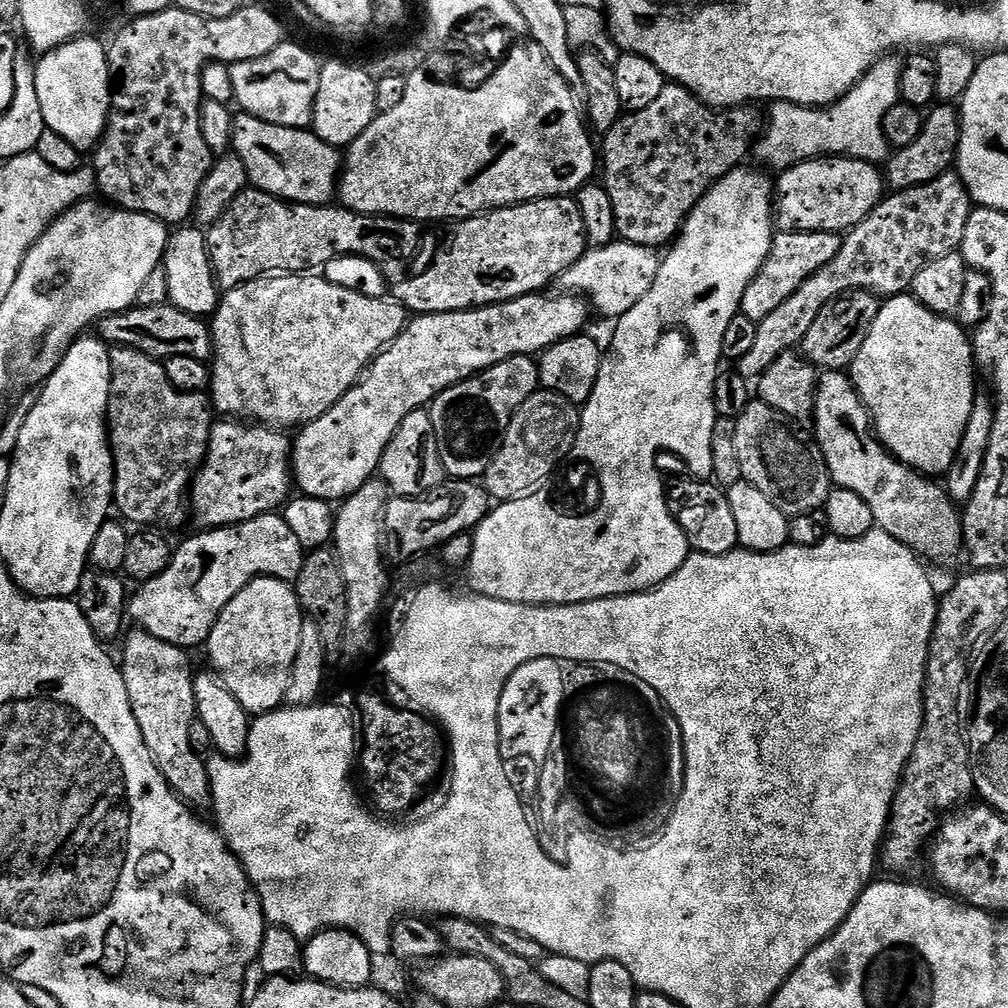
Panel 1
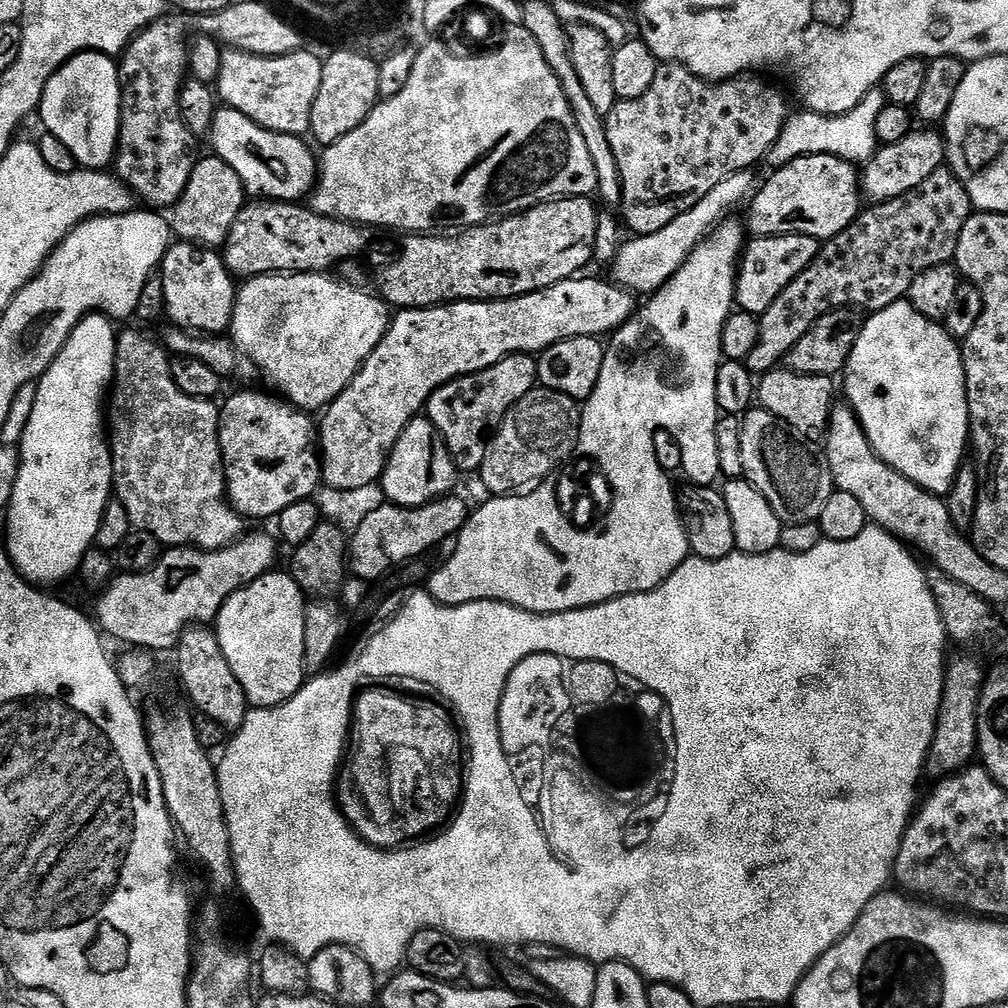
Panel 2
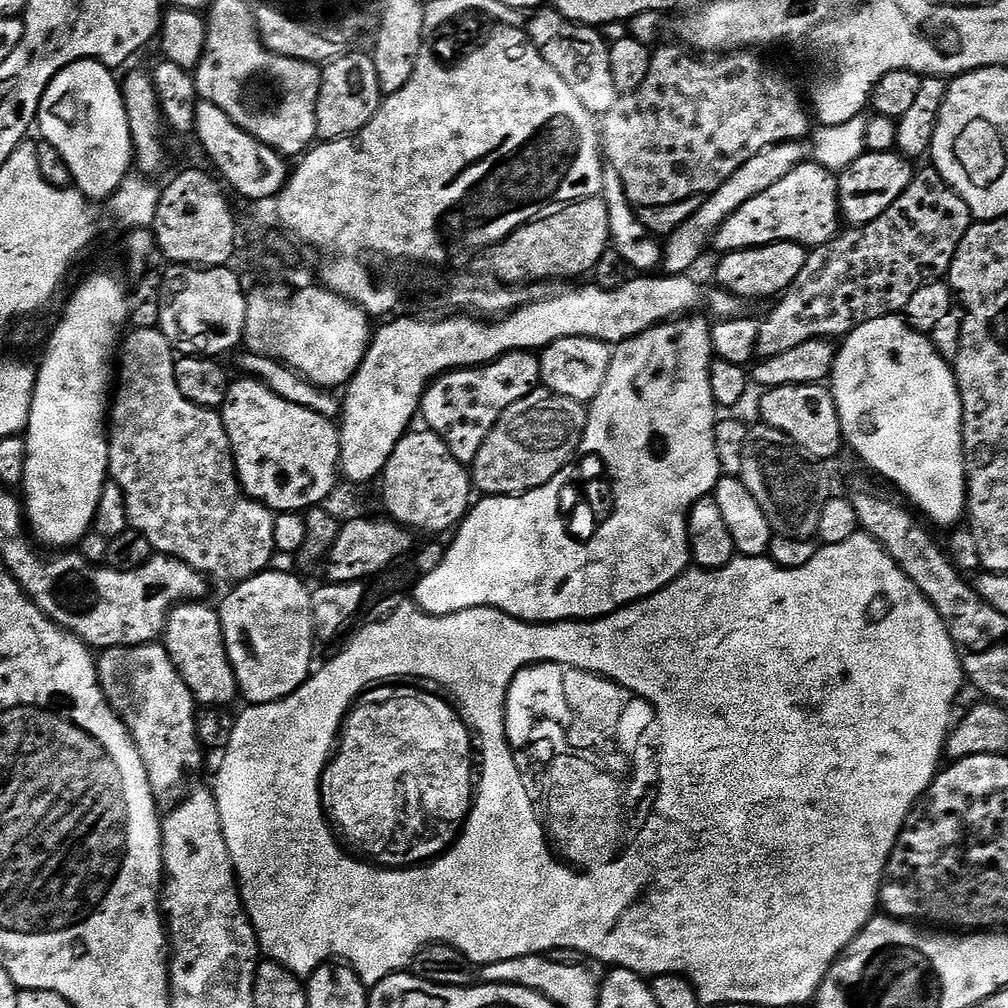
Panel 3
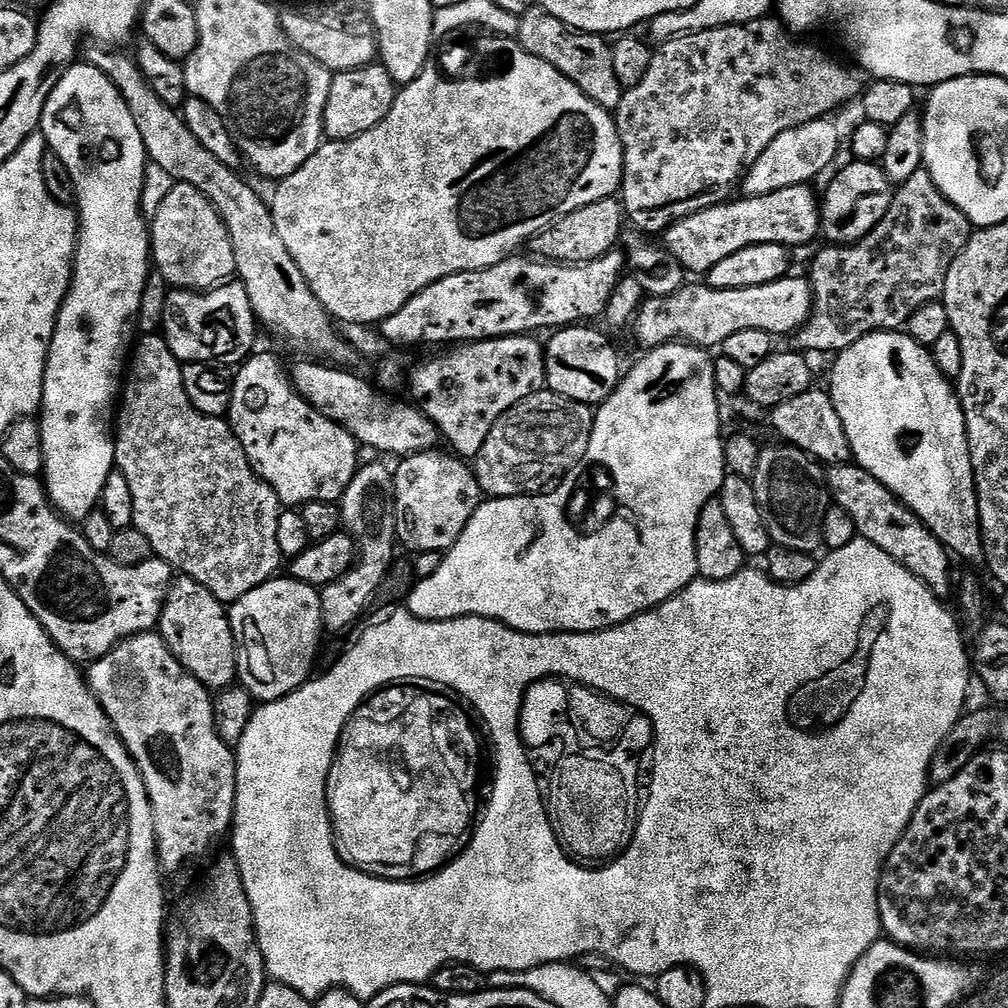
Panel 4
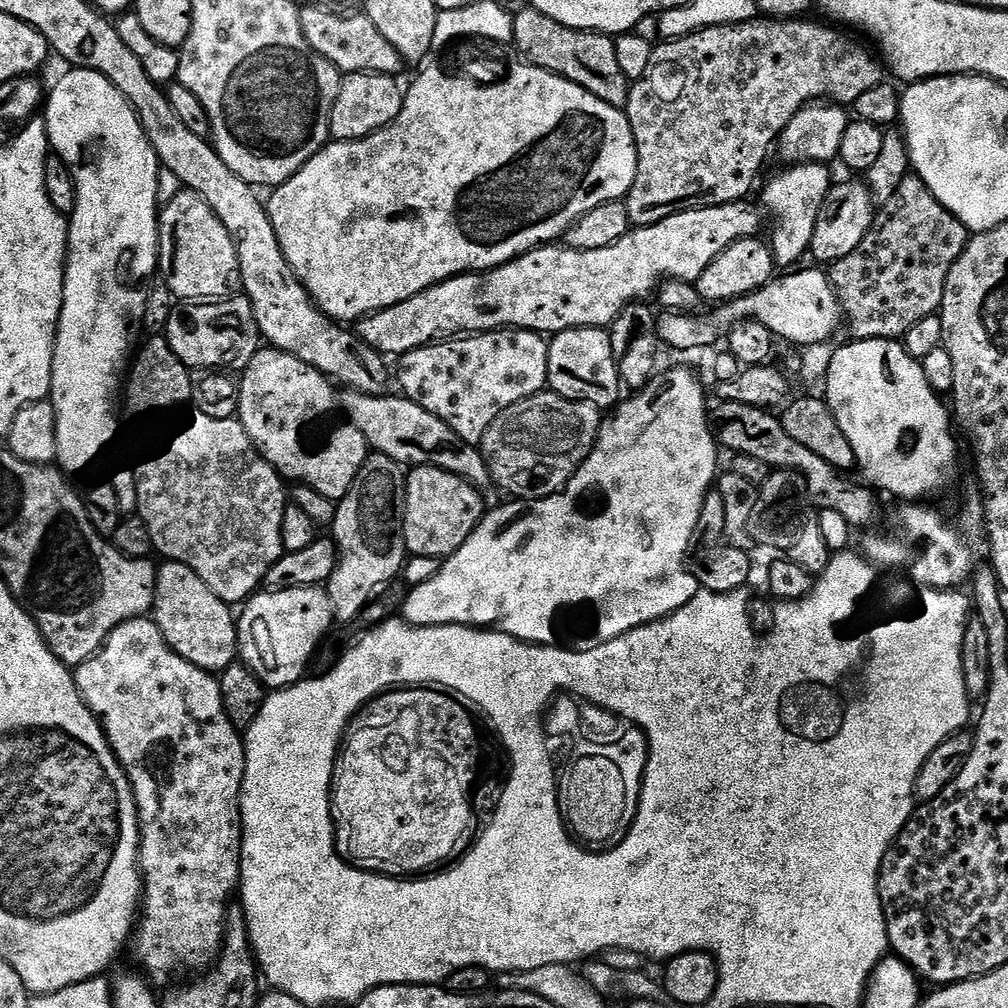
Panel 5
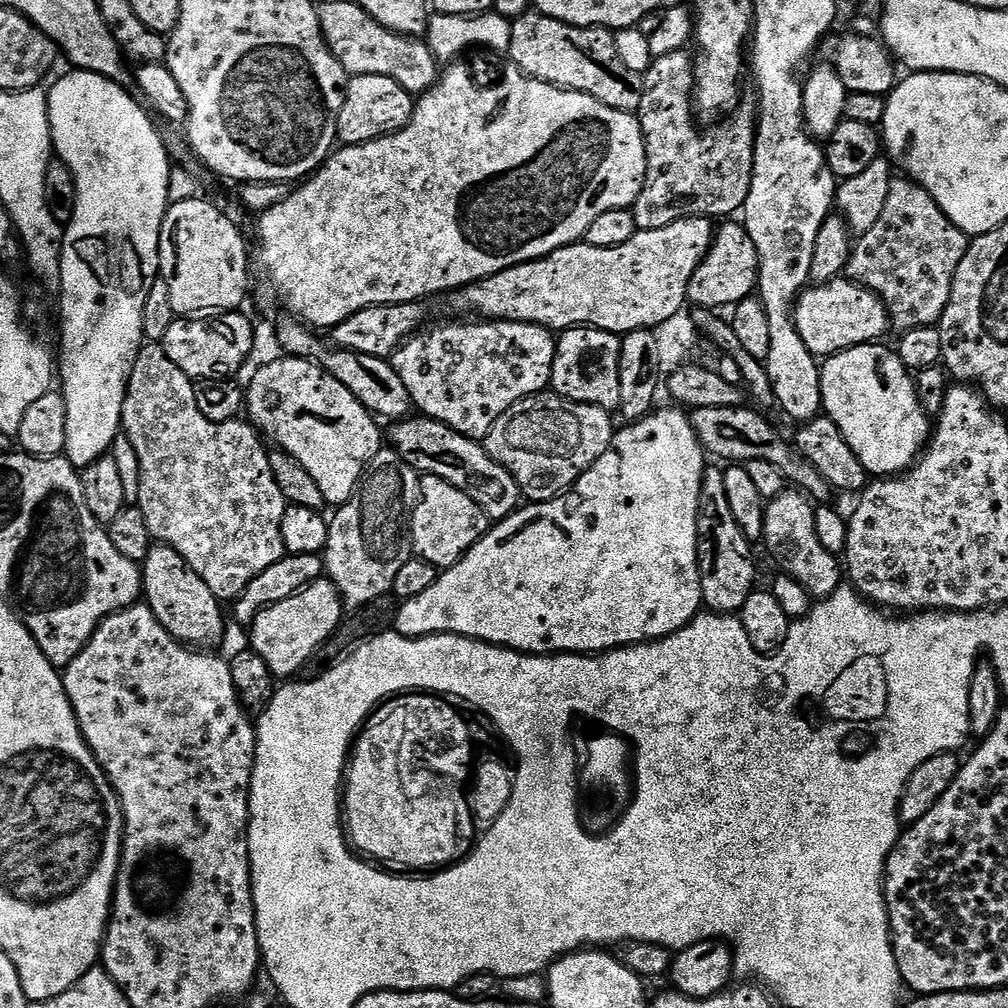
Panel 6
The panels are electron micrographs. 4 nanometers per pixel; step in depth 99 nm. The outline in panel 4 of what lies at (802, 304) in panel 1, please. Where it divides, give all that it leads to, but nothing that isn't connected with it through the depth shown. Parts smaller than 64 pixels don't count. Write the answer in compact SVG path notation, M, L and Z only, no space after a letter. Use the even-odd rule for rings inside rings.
M926 170L914 174L907 182L895 189L890 210L857 244L824 246L812 260L812 313L808 320L794 333L795 351L801 354L812 352L845 352L854 342L872 332L895 332L907 325L910 314L923 304L937 303L943 297L946 274L954 258L966 246L974 231L974 225L940 193L938 186Z

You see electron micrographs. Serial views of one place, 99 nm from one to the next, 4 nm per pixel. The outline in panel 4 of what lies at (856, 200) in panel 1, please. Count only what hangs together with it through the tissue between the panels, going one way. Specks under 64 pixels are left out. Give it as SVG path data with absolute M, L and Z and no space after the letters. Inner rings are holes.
M799 184L786 190L774 190L774 194L744 196L739 198L740 200L732 198L725 203L715 204L712 208L704 208L671 224L663 233L663 247L668 249L669 254L678 260L688 274L692 272L706 274L711 268L718 266L722 258L730 258L730 254L738 254L738 250L746 250L746 246L783 244L789 250L797 250L796 248L820 236L820 200L817 193L815 196L812 190L809 185Z

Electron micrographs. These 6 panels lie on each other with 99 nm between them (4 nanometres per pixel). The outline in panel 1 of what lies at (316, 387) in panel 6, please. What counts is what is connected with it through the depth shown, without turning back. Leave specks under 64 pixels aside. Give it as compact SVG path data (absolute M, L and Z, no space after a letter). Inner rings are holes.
M220 418L213 423L208 453L204 456L204 463L193 475L190 485L192 512L200 526L208 530L228 528L231 524L241 524L250 518L265 516L267 512L276 512L289 499L294 488L292 446L289 437L283 435L287 436L279 427L241 422L236 418Z

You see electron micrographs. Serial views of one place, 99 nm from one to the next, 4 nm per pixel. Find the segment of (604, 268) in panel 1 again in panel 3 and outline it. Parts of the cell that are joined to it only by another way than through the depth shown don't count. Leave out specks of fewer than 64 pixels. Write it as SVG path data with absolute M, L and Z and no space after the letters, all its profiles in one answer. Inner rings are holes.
M800 142L775 144L754 154L754 158L750 158L750 162L746 162L746 166L742 166L734 174L730 174L730 178L726 182L722 182L722 186L718 186L718 190L714 190L714 194L710 194L708 201L690 219L679 224L663 241L663 271L670 276L691 273L693 271L691 268L699 262L704 247L707 244L709 247L710 241L722 226L722 222L726 222L726 218L730 218L730 214L734 214L734 210L738 210L738 206L746 206L746 202L750 202L750 198L758 198L758 194L762 194L762 190L770 190L770 186L774 186L774 182L786 178L786 174L790 174L790 170L805 163L805 160L806 148Z

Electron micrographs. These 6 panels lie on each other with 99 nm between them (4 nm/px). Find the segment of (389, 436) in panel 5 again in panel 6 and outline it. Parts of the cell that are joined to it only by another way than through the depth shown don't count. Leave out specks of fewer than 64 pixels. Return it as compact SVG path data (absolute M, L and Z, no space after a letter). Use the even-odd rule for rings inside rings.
M412 414L393 423L391 447L404 459L411 468L421 474L437 476L450 486L462 490L466 498L474 498L478 506L488 515L489 521L505 520L505 518L522 504L522 493L518 482L501 466L488 457L479 440L471 440L448 428L442 422L431 420L423 414Z

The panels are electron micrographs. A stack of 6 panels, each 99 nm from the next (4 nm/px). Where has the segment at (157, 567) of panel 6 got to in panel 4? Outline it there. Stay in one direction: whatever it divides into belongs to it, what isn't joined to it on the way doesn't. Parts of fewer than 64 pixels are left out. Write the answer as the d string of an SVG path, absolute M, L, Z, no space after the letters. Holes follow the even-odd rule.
M181 575L173 579L171 588L168 589L168 597L164 599L164 609L160 615L158 625L160 637L166 642L166 646L174 654L174 658L187 672L198 682L202 682L209 690L230 688L237 683L236 675L236 643L232 627L228 621L228 608L206 586L194 582L194 578Z

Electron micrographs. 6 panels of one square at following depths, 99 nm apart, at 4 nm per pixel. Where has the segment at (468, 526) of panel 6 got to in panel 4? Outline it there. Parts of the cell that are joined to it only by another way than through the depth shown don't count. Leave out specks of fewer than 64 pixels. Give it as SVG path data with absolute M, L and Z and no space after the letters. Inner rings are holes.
M440 450L419 452L413 456L405 456L394 468L394 486L396 487L396 538L401 545L409 548L412 554L417 552L445 553L453 548L470 518L482 503L480 484L476 480L476 473L468 468L463 459L455 455L443 456Z

